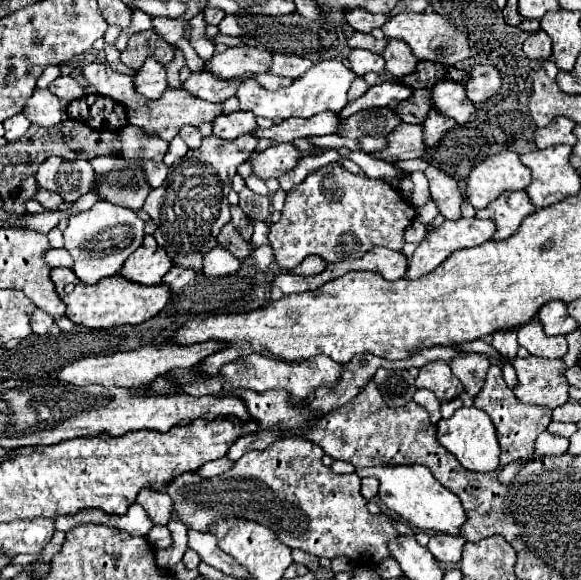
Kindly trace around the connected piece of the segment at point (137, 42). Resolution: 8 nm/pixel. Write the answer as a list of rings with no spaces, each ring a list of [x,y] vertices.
[[[153,29],[137,33],[129,39],[127,49],[121,53],[121,61],[127,67],[139,69],[141,63],[145,63],[147,57],[155,57],[159,63],[167,65],[175,57],[175,47],[169,45],[161,35],[157,35]]]

